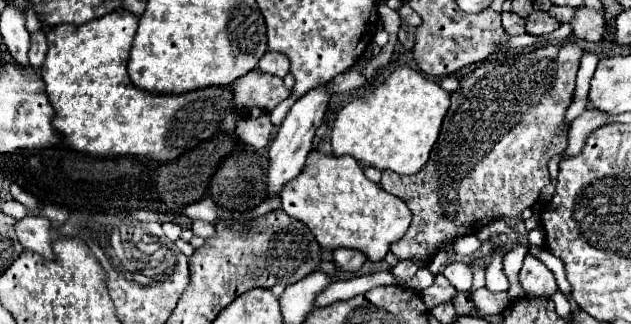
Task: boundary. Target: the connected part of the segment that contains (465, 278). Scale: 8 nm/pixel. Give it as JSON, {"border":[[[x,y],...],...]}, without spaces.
{"border":[[[452,263],[446,267],[444,275],[452,281],[458,291],[468,291],[472,287],[472,271],[464,263]]]}

